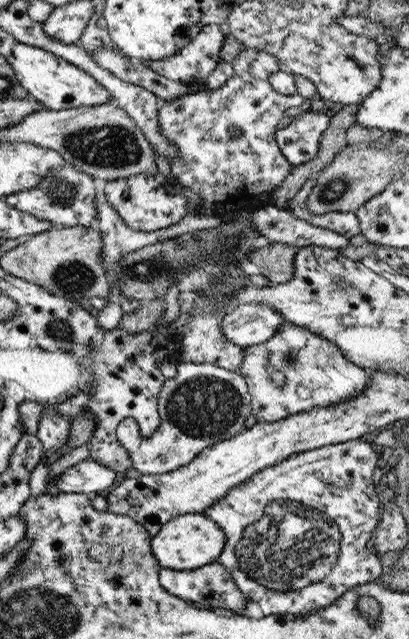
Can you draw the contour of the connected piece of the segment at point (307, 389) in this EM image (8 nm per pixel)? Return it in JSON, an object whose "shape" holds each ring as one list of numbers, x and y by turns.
{"shape":[[290,322,280,325,268,341,245,348,240,371,251,393,252,415,258,422,268,423,318,406,338,405,345,399,354,399,369,383,369,375,365,370,352,363,335,343]]}

